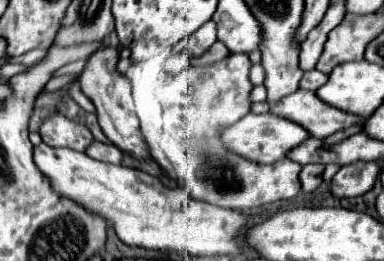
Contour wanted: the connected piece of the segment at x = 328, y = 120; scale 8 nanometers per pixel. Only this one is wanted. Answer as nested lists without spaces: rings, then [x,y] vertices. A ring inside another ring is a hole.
[[[303,89],[281,99],[279,103],[269,103],[269,107],[271,107],[271,113],[291,117],[291,121],[303,125],[317,139],[325,139],[353,125],[365,127],[365,121],[367,121],[363,117],[355,117],[353,113],[343,113],[341,109],[327,105],[325,101],[319,101],[315,93],[303,91]]]

